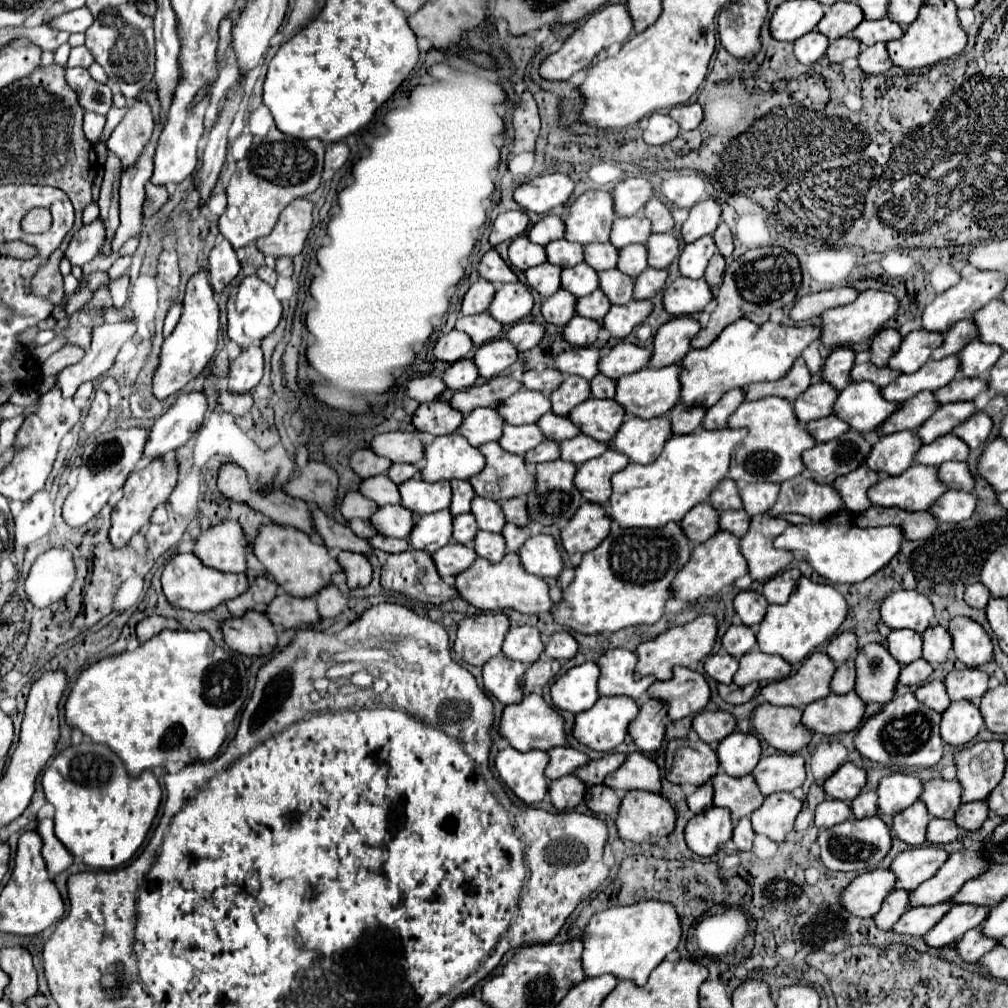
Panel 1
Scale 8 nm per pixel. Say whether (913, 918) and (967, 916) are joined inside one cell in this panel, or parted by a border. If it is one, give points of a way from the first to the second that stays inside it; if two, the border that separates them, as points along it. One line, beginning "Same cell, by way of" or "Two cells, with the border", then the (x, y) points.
Two cells, with the border (924, 938), (928, 931), (948, 911), (952, 910), (952, 907), (958, 905)

